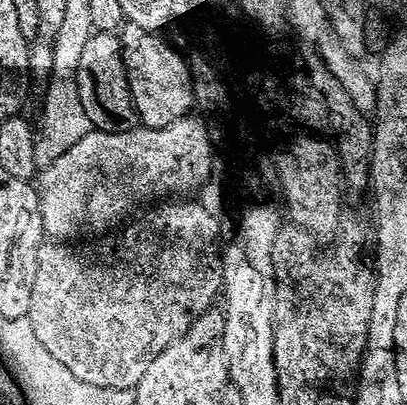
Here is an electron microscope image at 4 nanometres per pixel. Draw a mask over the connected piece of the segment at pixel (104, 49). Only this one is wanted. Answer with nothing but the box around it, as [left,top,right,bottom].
[76,31,137,131]

